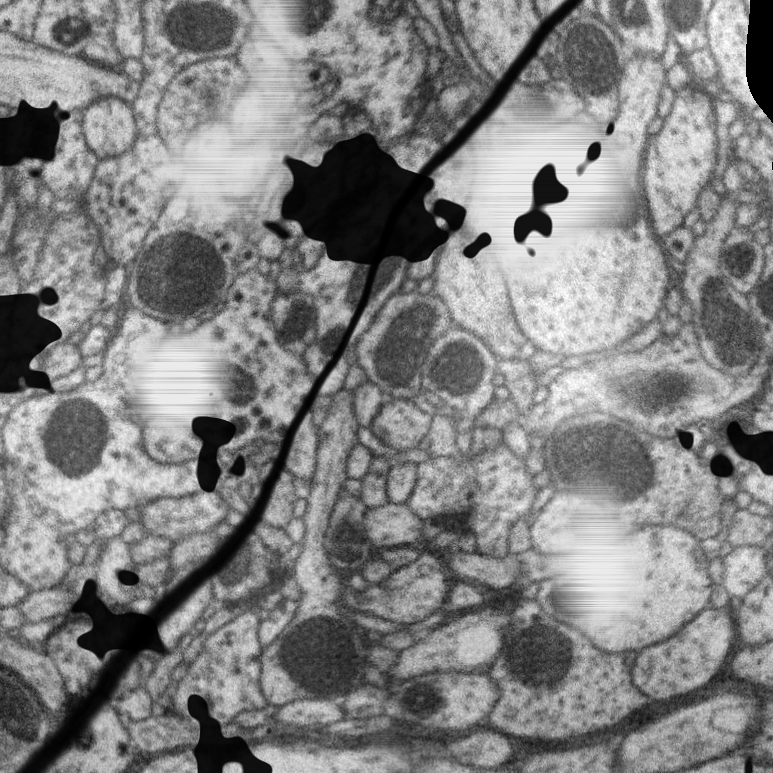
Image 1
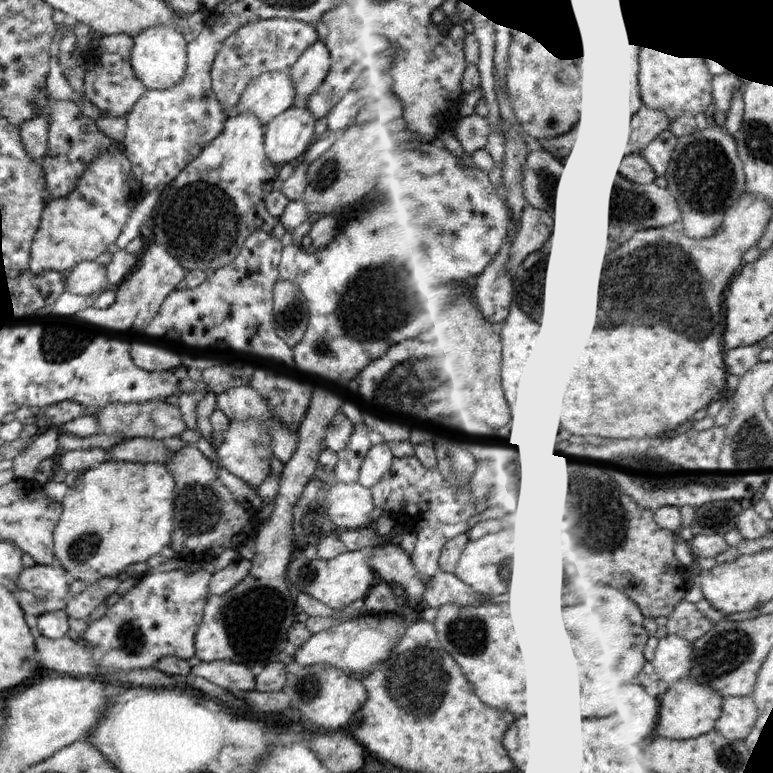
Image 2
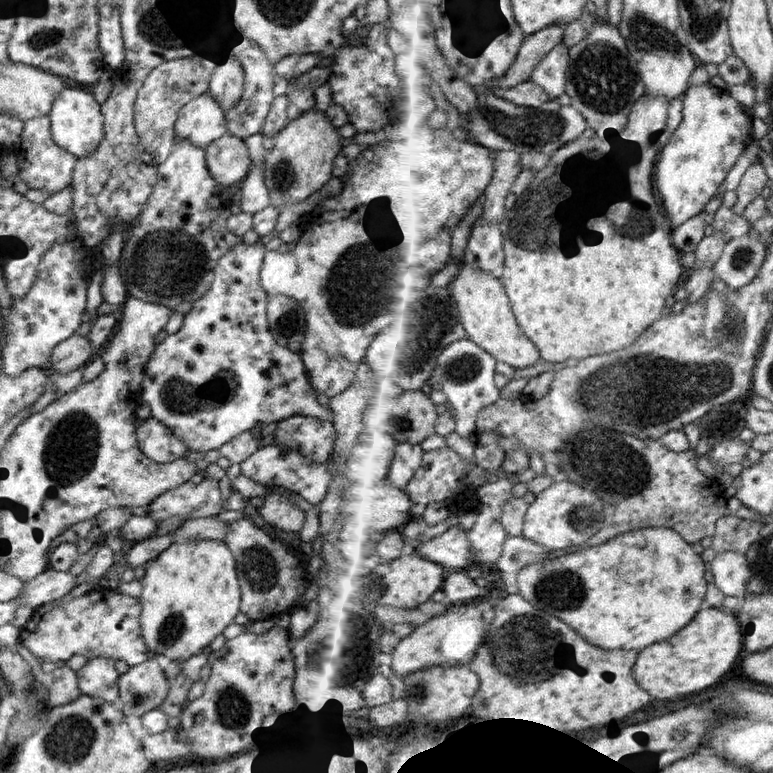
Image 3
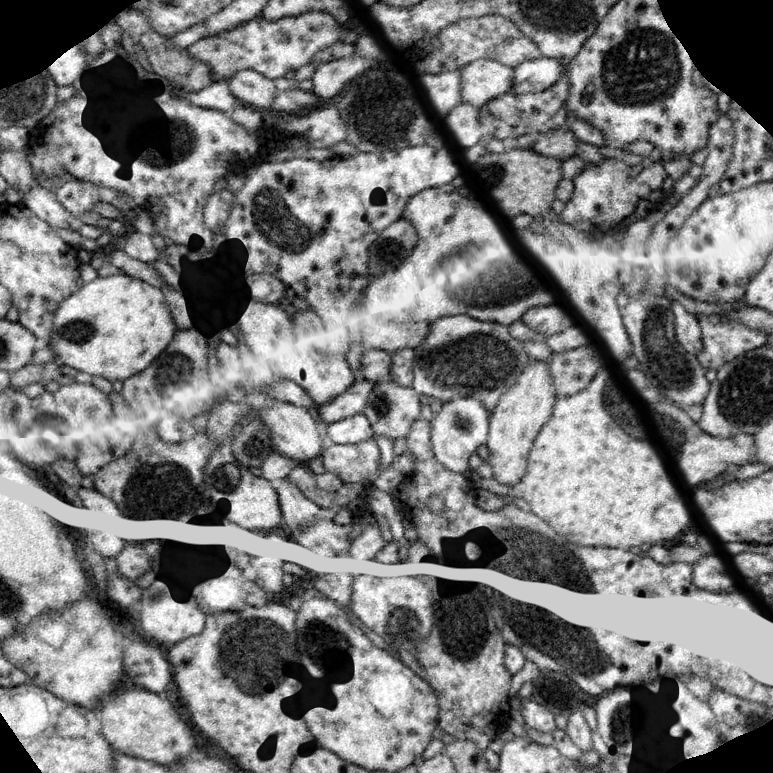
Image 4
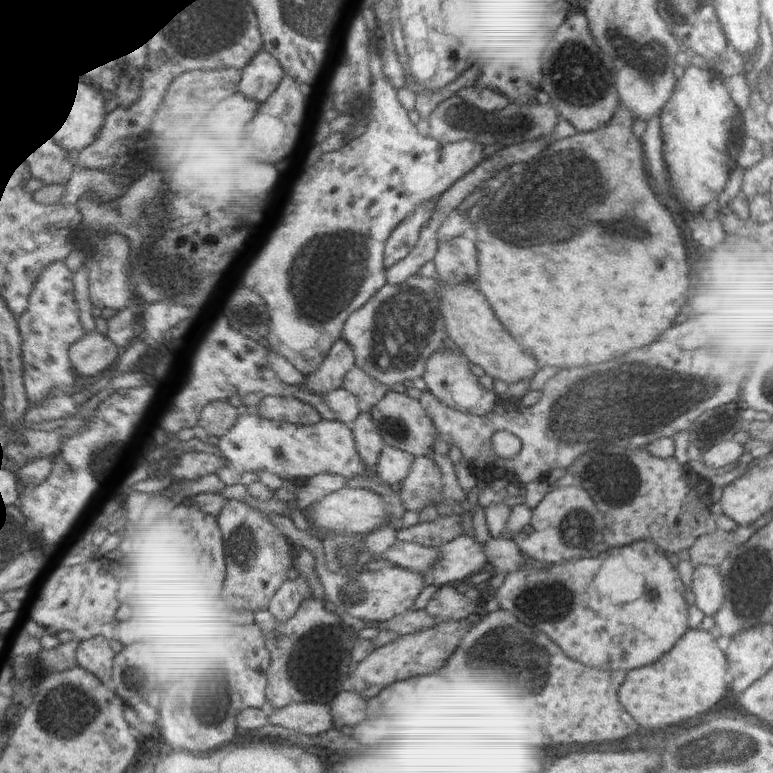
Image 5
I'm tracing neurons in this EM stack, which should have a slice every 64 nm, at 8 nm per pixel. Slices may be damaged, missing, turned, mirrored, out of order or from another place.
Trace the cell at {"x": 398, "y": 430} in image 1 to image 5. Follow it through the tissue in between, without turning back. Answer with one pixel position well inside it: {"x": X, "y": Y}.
{"x": 401, "y": 420}

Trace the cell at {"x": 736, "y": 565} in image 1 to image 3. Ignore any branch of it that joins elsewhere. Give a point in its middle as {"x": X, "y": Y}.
{"x": 732, "y": 571}

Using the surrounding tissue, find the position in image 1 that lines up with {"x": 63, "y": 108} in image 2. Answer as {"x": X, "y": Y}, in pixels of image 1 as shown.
{"x": 23, "y": 201}

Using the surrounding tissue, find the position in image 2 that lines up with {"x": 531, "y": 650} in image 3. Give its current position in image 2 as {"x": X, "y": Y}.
{"x": 417, "y": 682}

